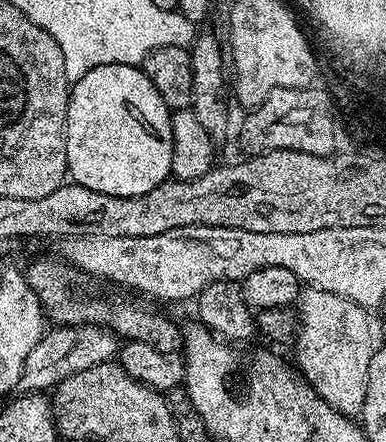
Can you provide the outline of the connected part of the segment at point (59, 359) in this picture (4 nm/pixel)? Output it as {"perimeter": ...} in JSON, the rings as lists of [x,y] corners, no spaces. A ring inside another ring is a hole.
{"perimeter":[[[53,326],[35,344],[27,364],[23,364],[23,376],[19,376],[17,390],[21,392],[52,391],[67,376],[75,372],[84,372],[86,368],[95,368],[95,364],[110,361],[118,353],[119,339],[112,330],[104,326]]]}

